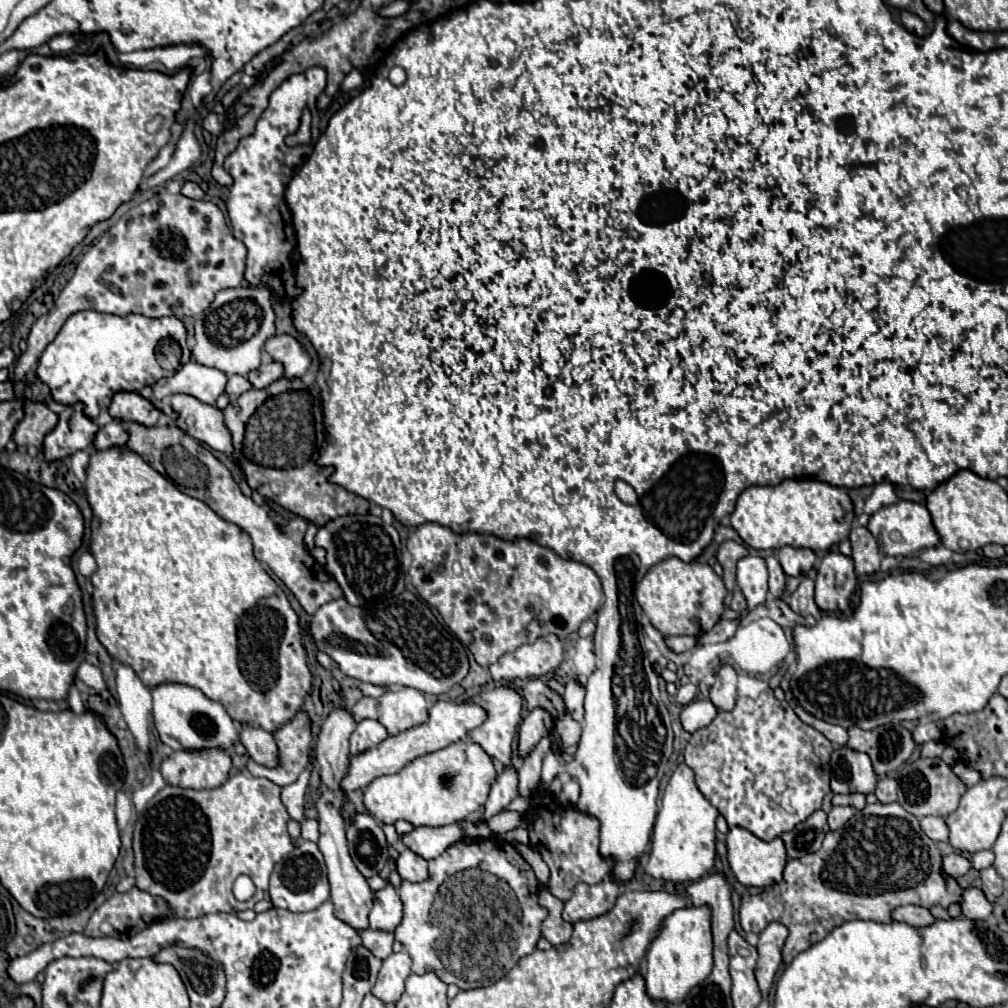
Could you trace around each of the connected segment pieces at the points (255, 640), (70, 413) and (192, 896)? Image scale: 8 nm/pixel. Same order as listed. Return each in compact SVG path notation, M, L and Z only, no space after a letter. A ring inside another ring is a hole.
M111 446L111 450L91 452L89 466L87 466L85 494L93 510L89 550L97 562L97 572L91 576L91 582L95 586L93 610L97 618L97 638L107 648L107 652L115 656L119 662L131 666L147 686L157 686L163 682L179 682L179 684L199 688L209 700L221 702L227 708L229 716L237 722L249 722L253 726L261 726L267 732L273 732L285 722L289 722L301 708L303 698L307 696L311 688L311 674L305 664L305 650L301 646L301 630L299 630L297 614L291 608L285 592L255 560L249 534L243 532L237 524L231 524L223 520L221 516L217 516L205 502L179 492L171 480L163 478L151 464L147 464L143 458L139 458L139 454L135 454L127 446Z
M81 402L67 406L59 414L57 426L45 436L45 460L61 460L65 456L75 454L77 450L89 448L97 432L99 426L91 418L87 418Z
M243 772L231 776L223 786L219 788L213 788L213 790L193 790L193 788L179 788L179 786L165 786L157 796L153 796L143 812L143 816L135 822L135 832L133 832L133 852L135 852L135 878L137 878L137 888L153 894L153 896L163 896L169 906L173 908L173 918L179 916L179 918L197 918L197 916L203 916L203 914L213 914L213 912L233 912L233 910L245 910L245 908L253 908L255 902L259 902L263 898L263 892L267 890L269 886L269 876L273 872L273 866L293 850L293 844L291 844L291 836L287 832L287 820L289 820L289 814L287 814L287 808L283 806L281 802L281 788L275 786L273 782L269 784L269 780L265 778L255 778L255 776L247 776ZM237 876L249 876L253 882L255 882L255 896L247 902L239 902L235 900L233 896L233 882Z

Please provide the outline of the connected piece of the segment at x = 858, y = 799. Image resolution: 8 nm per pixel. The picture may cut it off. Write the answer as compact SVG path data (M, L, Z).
M861 793L835 794L832 799L833 806L853 806L862 810L866 805L866 797Z

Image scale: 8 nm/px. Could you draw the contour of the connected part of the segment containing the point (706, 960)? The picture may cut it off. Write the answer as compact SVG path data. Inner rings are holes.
M689 906L669 914L657 932L657 938L647 950L645 986L653 1000L667 1000L669 1004L683 1000L689 990L707 978L713 966L713 934L711 934L711 908Z

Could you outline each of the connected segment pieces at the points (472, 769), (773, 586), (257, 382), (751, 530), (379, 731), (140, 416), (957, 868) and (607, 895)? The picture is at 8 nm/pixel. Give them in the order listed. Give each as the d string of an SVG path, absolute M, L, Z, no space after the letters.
M453 742L443 750L411 760L391 776L379 776L363 790L363 804L383 824L405 820L413 826L447 826L479 812L495 782L495 764L489 754L473 742Z
M775 556L765 558L765 562L767 562L767 570L769 570L769 592L775 598L779 598L783 594L787 576L785 576L785 572L783 572L783 568L781 568L781 564L779 564L779 560Z
M263 358L261 366L257 370L251 370L247 374L247 378L251 380L251 384L255 388L267 388L271 382L275 382L277 378L283 376L283 366L279 366L279 362L271 362L271 358Z
M783 480L777 486L749 486L731 514L735 532L757 550L781 546L829 550L849 536L853 520L853 502L847 492L819 480Z
M361 720L351 734L351 754L359 754L371 746L377 746L381 740L385 740L389 734L385 726L379 720Z
M119 392L109 406L109 414L117 420L135 420L145 426L155 426L163 412L137 392Z
M961 854L943 856L943 870L945 870L945 874L949 874L951 878L963 876L969 868L971 868L971 862L969 862L965 856L961 856Z
M603 880L599 884L577 884L571 898L565 902L563 908L563 920L577 922L577 920L589 920L597 918L605 912L609 912L619 896L619 884L613 880Z

